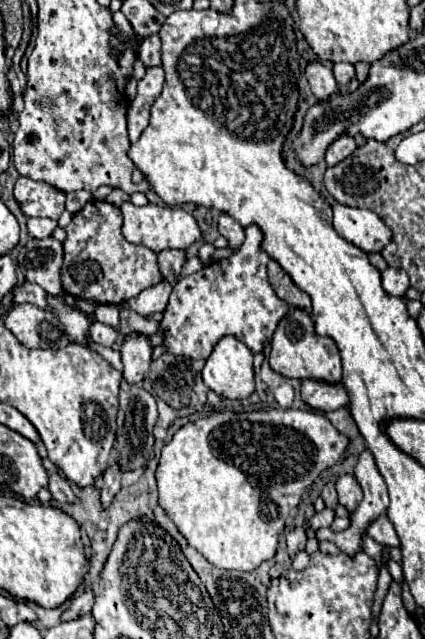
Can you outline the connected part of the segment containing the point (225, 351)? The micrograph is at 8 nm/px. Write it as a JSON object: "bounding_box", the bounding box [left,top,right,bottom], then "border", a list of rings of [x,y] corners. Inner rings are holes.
{"bounding_box":[203,337,255,397],"border":[[[223,337],[203,367],[203,381],[221,397],[249,397],[255,391],[253,353],[239,339]]]}

